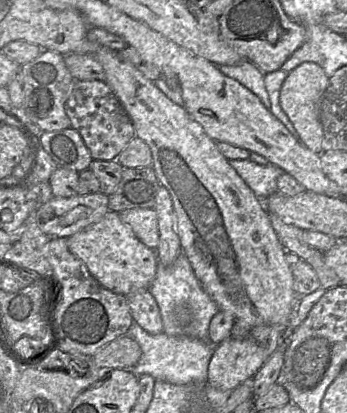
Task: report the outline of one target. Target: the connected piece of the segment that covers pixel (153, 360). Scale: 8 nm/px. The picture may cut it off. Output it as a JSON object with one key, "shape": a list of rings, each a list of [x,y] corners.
{"shape":[[[134,321],[125,335],[137,341],[142,349],[138,363],[129,368],[136,376],[148,374],[156,380],[177,385],[207,384],[208,367],[216,345],[189,336],[168,336],[165,333],[152,335]]]}

